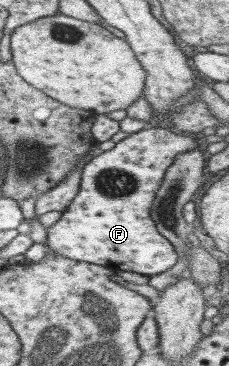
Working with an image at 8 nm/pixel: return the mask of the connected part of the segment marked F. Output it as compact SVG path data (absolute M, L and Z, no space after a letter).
M150 127L148 129L141 129L137 132L127 134L125 138L119 140L117 143L113 145L113 148L106 150L105 152L101 152L98 155L95 155L93 158L90 158L80 170L80 179L79 186L76 192L76 195L73 197L73 200L69 203L69 206L65 210L62 210L61 216L58 221L54 224L51 224L44 231L41 231L47 239L43 244L41 243L32 243L29 246L29 249L23 254L26 261L30 261L33 263L37 263L43 261L45 255L49 255L49 253L53 253L53 255L59 255L61 257L69 258L73 261L87 262L93 265L100 265L103 267L109 267L113 270L113 272L133 272L135 274L141 274L151 278L155 275L159 275L169 268L175 265L175 260L177 256L175 252L173 252L173 246L171 246L170 242L163 238L161 234L157 234L156 226L154 225L153 219L150 217L150 208L154 199L155 191L161 182L162 176L164 172L167 170L167 167L171 164L171 161L174 159L174 156L177 153L182 153L191 149L197 149L196 145L198 142L202 142L202 139L198 137L194 137L193 139L189 139L189 137L185 137L184 135L177 135L172 131L169 131L167 128L161 127Z

